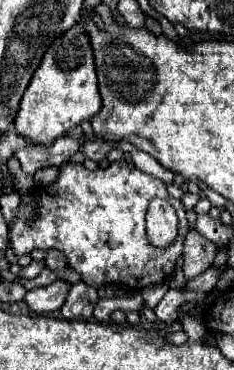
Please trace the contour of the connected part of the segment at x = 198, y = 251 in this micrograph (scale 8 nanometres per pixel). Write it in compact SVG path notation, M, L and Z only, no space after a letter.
M190 228L184 238L184 266L182 272L186 278L196 278L204 270L212 266L212 260L216 256L216 246L198 234L196 228Z

